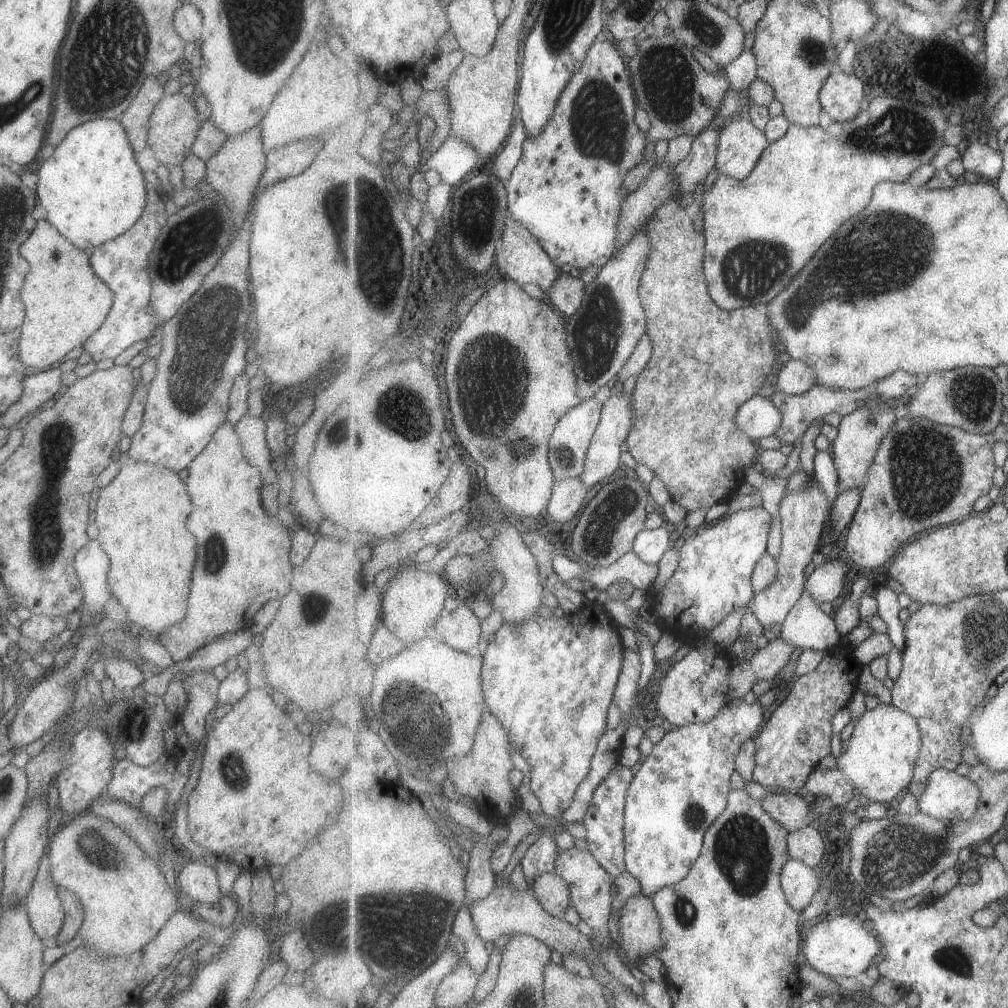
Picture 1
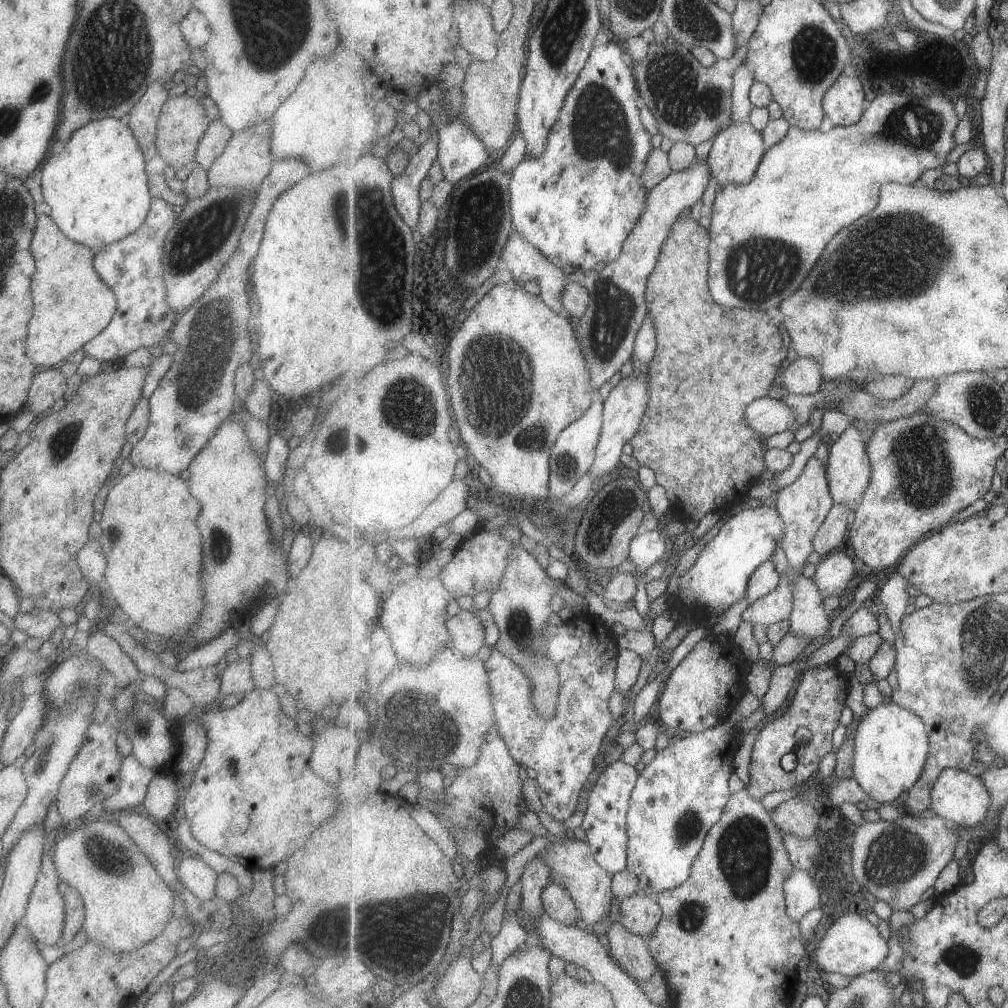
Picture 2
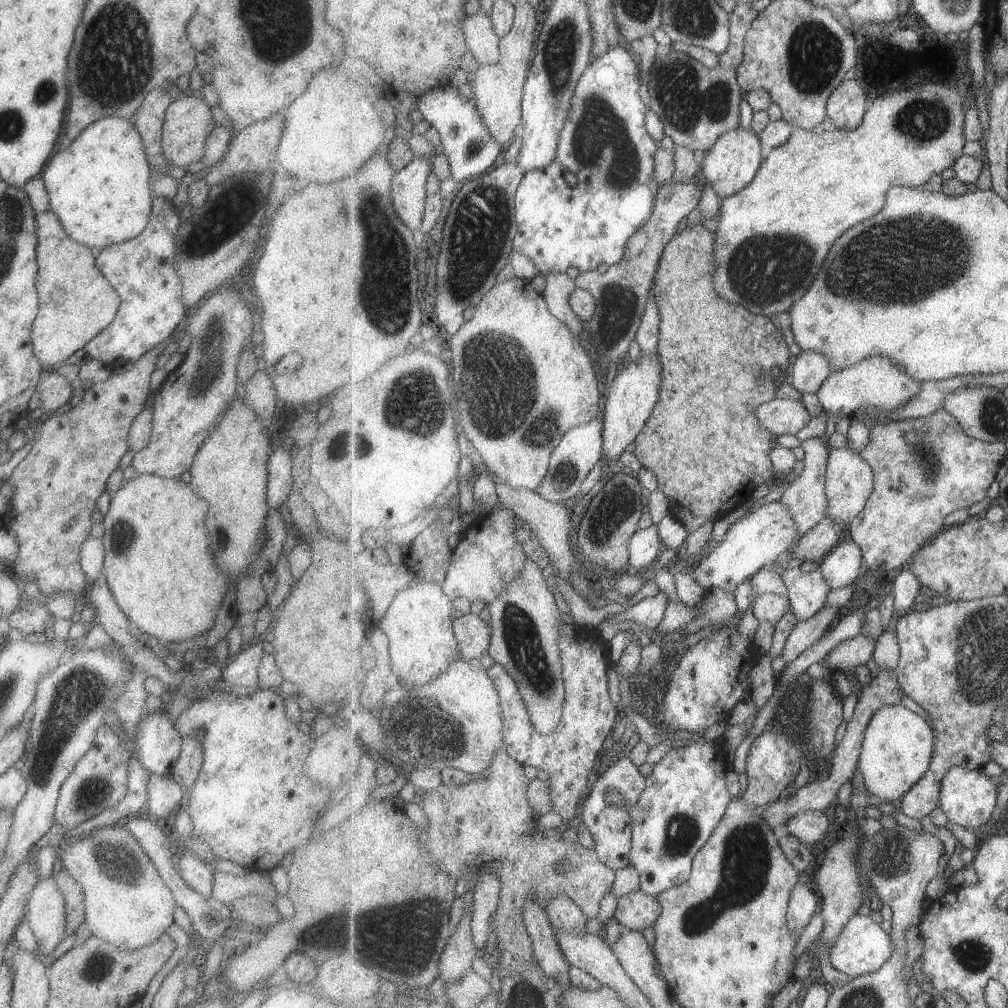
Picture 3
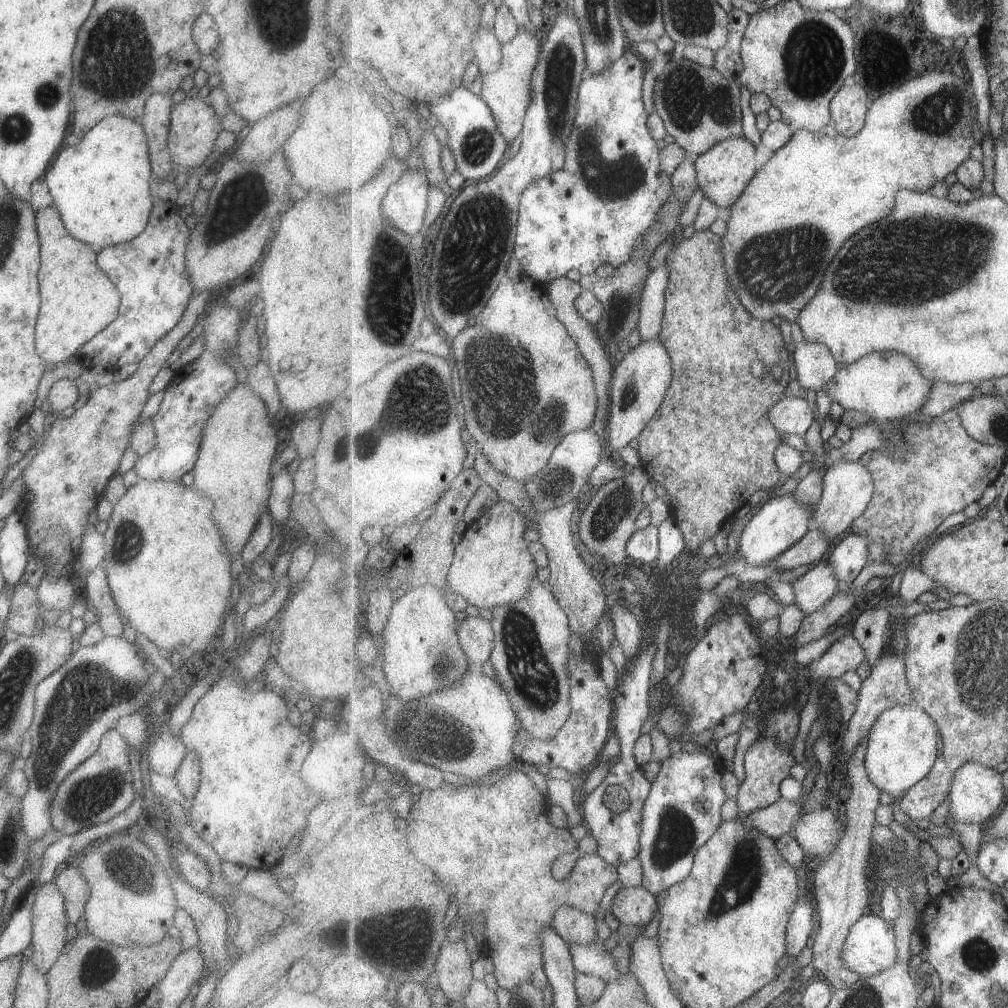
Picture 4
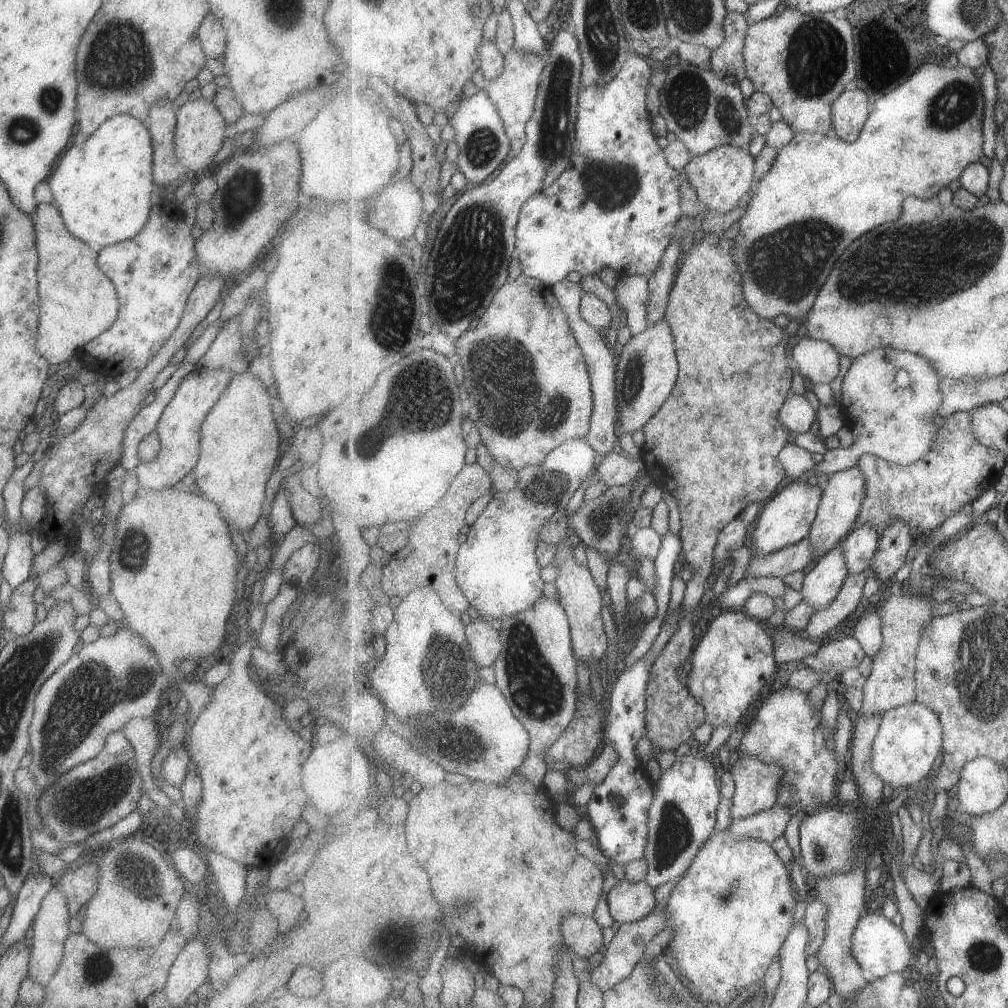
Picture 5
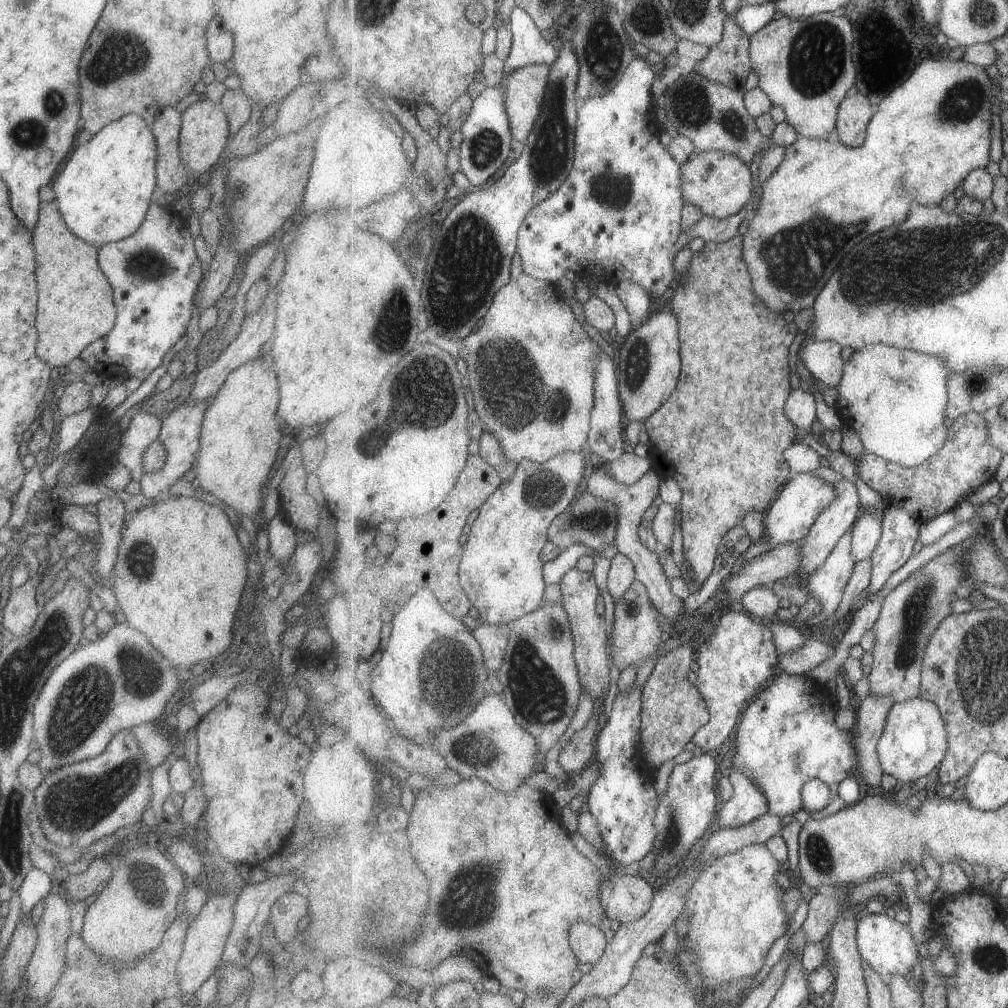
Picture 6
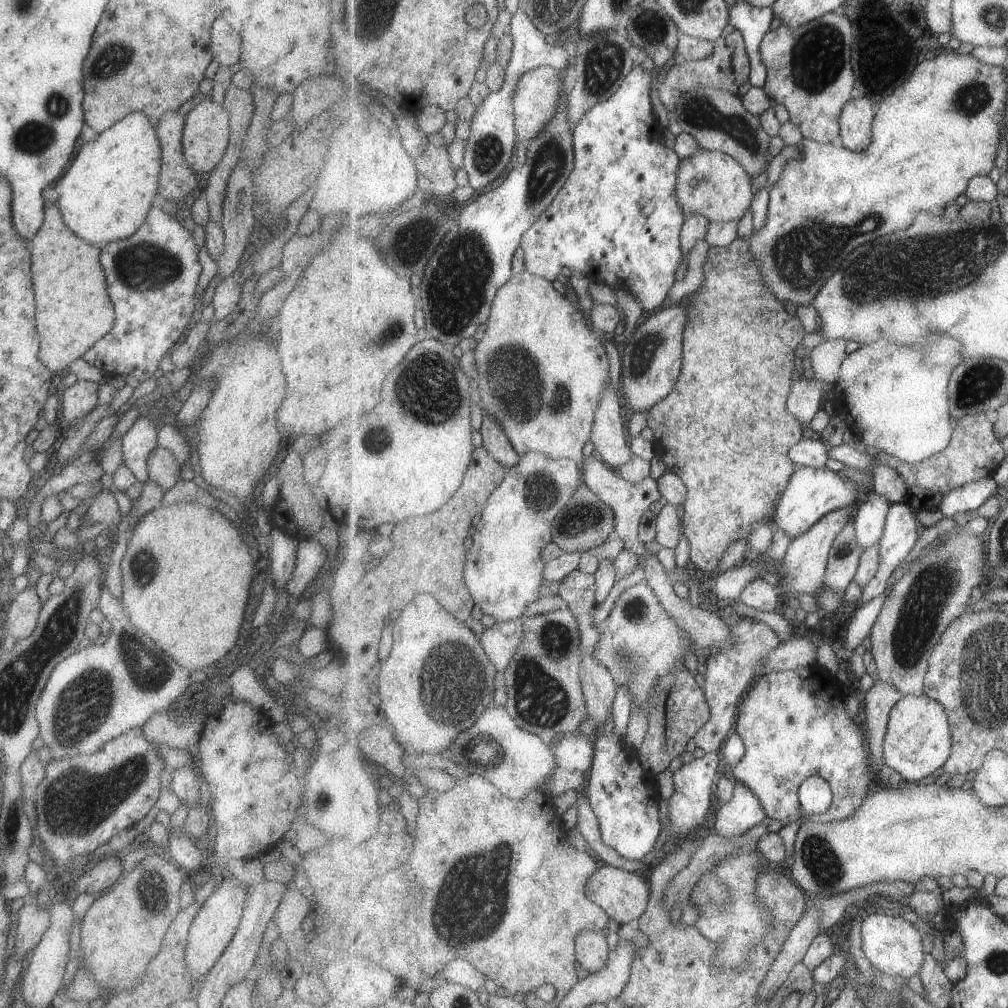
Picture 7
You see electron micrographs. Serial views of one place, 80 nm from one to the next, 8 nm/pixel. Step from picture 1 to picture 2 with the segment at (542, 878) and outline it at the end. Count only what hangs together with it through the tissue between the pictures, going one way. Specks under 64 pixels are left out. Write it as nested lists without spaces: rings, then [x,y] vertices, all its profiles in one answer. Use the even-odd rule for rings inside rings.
[[[551,882],[542,892],[546,913],[558,923],[575,927],[582,912],[571,893],[563,886]]]

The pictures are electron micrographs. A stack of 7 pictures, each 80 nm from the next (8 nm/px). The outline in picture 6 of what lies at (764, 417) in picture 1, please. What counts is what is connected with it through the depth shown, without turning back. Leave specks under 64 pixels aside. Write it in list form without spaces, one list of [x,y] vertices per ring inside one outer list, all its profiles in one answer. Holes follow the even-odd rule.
[[[806,385],[799,386],[787,400],[787,416],[794,425],[801,430],[811,428],[811,424],[818,418],[816,393]]]

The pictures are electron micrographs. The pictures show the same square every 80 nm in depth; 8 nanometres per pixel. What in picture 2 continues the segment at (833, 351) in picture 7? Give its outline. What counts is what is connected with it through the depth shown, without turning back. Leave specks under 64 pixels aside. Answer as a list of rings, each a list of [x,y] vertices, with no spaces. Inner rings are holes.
[[[799,356],[787,363],[781,371],[782,384],[790,393],[812,395],[821,390],[823,384],[823,365],[813,357]]]

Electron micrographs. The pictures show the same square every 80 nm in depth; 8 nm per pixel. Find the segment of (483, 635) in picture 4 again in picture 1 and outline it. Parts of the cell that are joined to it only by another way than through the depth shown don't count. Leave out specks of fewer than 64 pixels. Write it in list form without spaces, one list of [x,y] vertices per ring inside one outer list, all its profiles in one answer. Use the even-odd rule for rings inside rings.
[[[461,603],[455,612],[442,612],[437,630],[453,648],[473,653],[481,640],[481,621],[473,610]]]

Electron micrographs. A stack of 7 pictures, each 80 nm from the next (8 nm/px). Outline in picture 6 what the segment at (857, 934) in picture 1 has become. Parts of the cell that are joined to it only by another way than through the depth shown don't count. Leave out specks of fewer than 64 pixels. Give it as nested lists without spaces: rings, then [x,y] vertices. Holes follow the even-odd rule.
[[[879,908],[866,910],[858,920],[858,945],[862,958],[880,976],[910,976],[919,960],[919,944],[915,942],[911,928]]]

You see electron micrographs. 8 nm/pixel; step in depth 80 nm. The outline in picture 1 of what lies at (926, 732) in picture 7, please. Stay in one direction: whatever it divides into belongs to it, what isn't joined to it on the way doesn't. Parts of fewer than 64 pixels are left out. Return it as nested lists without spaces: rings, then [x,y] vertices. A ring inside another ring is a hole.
[[[881,703],[874,709],[865,710],[858,719],[846,751],[837,758],[837,768],[848,776],[857,791],[870,803],[894,804],[914,779],[921,752],[919,721],[893,704]]]

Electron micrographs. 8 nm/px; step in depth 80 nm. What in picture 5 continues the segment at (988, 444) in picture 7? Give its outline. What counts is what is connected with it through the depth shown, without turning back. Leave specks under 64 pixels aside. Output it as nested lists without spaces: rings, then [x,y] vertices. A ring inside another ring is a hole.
[[[959,411],[946,418],[938,431],[938,437],[931,452],[924,459],[919,459],[912,465],[900,465],[877,455],[864,454],[858,466],[866,476],[867,494],[855,528],[871,523],[876,526],[876,531],[881,536],[890,520],[903,519],[912,528],[915,536],[925,535],[933,528],[937,528],[939,524],[943,524],[947,516],[953,516],[957,512],[961,513],[967,504],[977,500],[988,488],[993,488],[996,480],[999,480],[1001,474],[1004,474],[1007,463],[1006,454],[1002,450],[984,445],[977,438],[969,421],[971,418],[971,412],[967,411]]]

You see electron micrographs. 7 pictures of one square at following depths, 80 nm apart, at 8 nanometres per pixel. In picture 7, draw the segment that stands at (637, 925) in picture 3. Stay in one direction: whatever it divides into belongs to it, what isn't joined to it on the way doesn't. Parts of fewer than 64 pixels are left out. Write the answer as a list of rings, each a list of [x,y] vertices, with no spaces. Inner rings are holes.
[[[601,863],[598,871],[589,878],[586,891],[588,897],[606,909],[610,918],[613,918],[619,924],[637,924],[641,915],[646,912],[652,890],[647,881],[640,874],[627,872],[621,867],[614,867]]]

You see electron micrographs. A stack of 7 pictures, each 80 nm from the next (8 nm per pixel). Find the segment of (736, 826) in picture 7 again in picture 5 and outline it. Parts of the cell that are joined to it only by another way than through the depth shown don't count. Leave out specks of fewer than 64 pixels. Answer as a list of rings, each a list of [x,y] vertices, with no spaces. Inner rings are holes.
[[[743,757],[738,758],[730,773],[735,782],[730,807],[732,820],[746,819],[777,804],[780,778],[784,775],[780,767]]]

